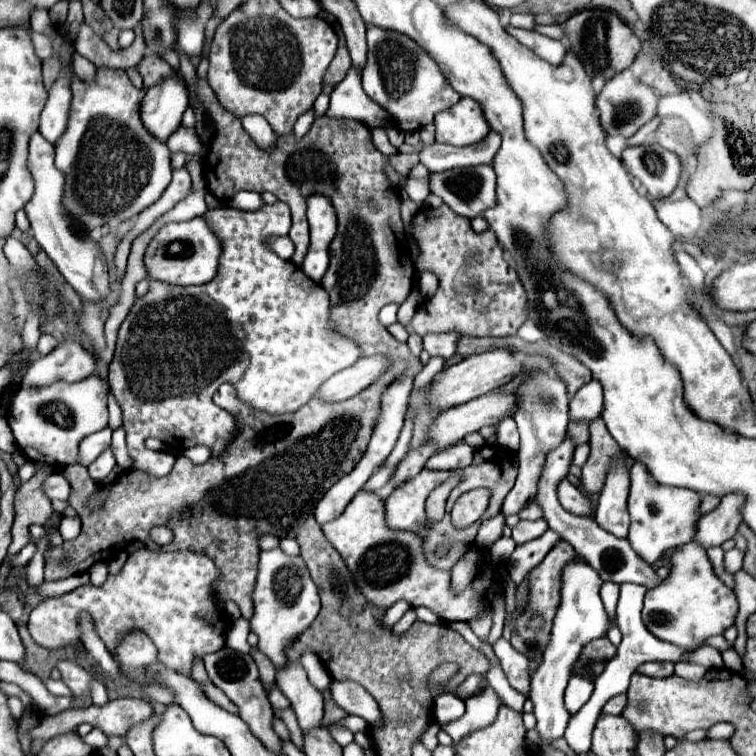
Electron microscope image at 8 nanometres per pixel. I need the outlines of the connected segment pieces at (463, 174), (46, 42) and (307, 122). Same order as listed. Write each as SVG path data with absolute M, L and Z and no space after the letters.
M476 165L464 169L448 169L442 173L430 173L428 179L430 193L438 195L454 213L464 215L468 219L482 215L482 211L490 209L496 203L496 175L490 165Z
M32 31L32 41L34 41L34 49L36 49L36 55L46 61L54 55L54 49L52 49L52 41L46 37L46 35L40 35L40 33L34 33Z
M310 109L306 113L302 114L294 124L293 133L294 135L301 139L310 129L312 123L315 119L314 109Z

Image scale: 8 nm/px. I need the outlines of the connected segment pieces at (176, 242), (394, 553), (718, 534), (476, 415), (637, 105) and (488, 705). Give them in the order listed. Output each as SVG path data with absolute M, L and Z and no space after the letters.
M194 217L184 223L170 223L150 241L144 265L148 277L174 283L174 285L202 285L214 279L218 271L218 259L222 255L222 243L216 239L218 235L210 229L204 217Z
M360 491L350 505L344 509L344 513L340 517L336 517L334 521L326 523L324 527L324 535L328 537L328 541L332 543L332 547L340 553L340 557L344 559L348 571L352 573L352 579L358 587L358 591L366 597L368 603L372 603L378 609L388 609L392 607L396 601L404 599L406 603L410 603L410 607L428 607L432 609L440 619L444 621L470 621L476 615L484 613L486 609L490 609L490 595L484 593L476 593L472 587L468 587L462 595L454 595L450 591L450 571L440 571L434 569L426 563L424 553L422 553L422 539L418 539L418 535L408 533L408 531L390 531L384 523L384 503L382 499L378 499L376 493L368 493L368 491Z
M726 495L722 497L720 505L710 513L698 519L696 523L696 535L694 539L704 547L722 545L724 541L732 539L738 523L742 517L738 515L738 507L742 505L742 495Z
M512 391L512 393L486 393L482 397L476 397L476 399L468 401L468 403L450 407L450 411L444 411L436 419L436 423L430 427L428 441L436 443L438 449L450 447L450 445L462 441L464 435L468 435L468 433L474 433L474 431L478 431L486 425L498 425L504 417L512 417L514 411L516 411L516 405L518 405L518 393Z
M622 71L616 77L612 77L604 85L602 93L596 97L600 121L602 121L602 127L606 129L608 135L632 137L642 125L646 125L656 115L656 105L658 105L658 97L654 93L654 89L640 83L630 71Z
M486 687L482 693L466 699L466 713L444 727L448 727L448 735L452 737L453 743L458 743L464 735L470 731L476 731L478 727L486 727L496 719L500 701L492 687Z

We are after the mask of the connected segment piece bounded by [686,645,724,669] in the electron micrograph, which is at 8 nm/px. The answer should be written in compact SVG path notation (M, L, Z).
M700 647L696 655L690 655L690 659L686 661L692 661L692 663L700 663L704 667L724 667L722 663L722 653L716 649L716 647Z

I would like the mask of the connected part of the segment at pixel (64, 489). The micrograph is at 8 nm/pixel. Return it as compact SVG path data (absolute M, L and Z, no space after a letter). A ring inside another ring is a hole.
M52 473L50 477L44 479L42 491L44 491L44 495L46 495L48 499L62 499L62 501L68 501L70 483L68 483L60 473Z

